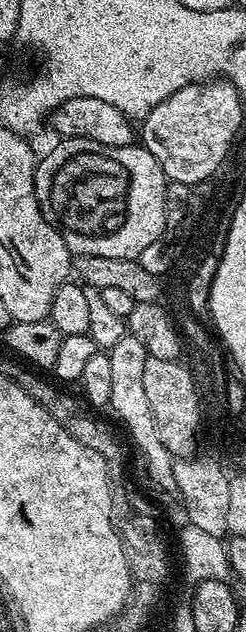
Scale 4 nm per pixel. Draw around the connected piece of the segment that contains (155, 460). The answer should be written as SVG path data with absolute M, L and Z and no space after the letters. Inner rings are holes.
M127 334L107 353L111 363L111 397L109 407L113 409L121 422L128 428L128 434L142 454L144 466L149 478L166 493L177 495L176 479L173 474L174 457L159 440L155 419L145 397L144 367L148 354L146 347L138 338Z

